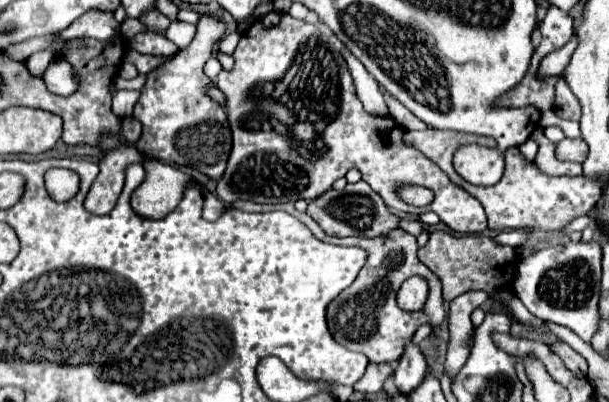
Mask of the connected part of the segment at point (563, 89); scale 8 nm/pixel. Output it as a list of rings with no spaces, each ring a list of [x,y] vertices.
[[[559,77],[557,85],[555,85],[555,107],[553,109],[561,119],[579,121],[579,117],[581,117],[579,99],[573,95],[573,91],[569,89],[569,85],[563,77]]]

